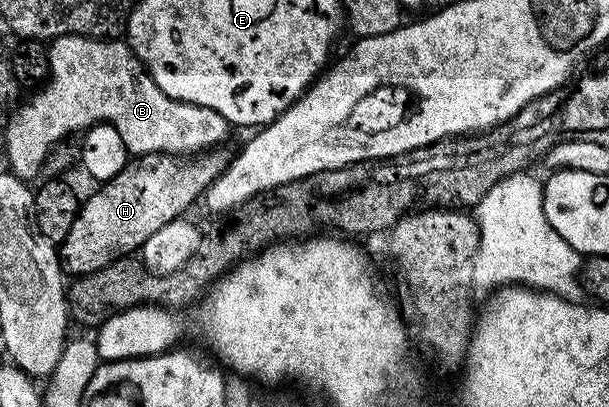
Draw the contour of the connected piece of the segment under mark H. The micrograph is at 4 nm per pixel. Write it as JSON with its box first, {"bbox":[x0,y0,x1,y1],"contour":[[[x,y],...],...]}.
{"bbox":[60,147,231,275],"contour":[[[211,147],[189,160],[179,159],[172,153],[143,153],[127,160],[126,166],[102,185],[90,198],[81,202],[76,223],[72,223],[72,231],[60,243],[60,264],[67,274],[85,275],[100,271],[106,265],[111,265],[120,257],[137,254],[155,231],[160,231],[164,223],[172,223],[183,216],[182,213],[194,200],[201,198],[218,176],[230,166],[231,150],[226,147]]]}

